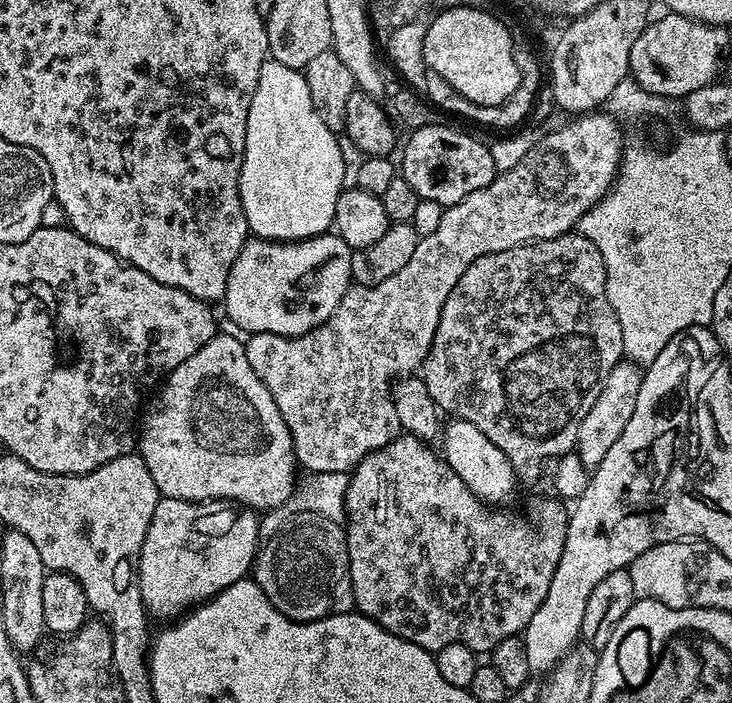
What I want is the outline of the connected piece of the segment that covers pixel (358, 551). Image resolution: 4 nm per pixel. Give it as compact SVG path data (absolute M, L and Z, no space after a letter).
M407 434L397 435L386 446L371 452L362 462L352 469L348 478L348 489L345 496L346 531L348 533L348 557L350 558L350 582L354 590L354 608L363 616L371 616L381 628L398 638L406 638L430 653L438 653L451 644L461 644L477 654L491 653L493 648L511 636L520 636L525 626L534 618L534 610L542 606L542 598L546 598L546 590L550 590L550 578L554 578L554 570L558 566L558 558L562 558L562 550L566 546L566 530L568 529L569 509L559 499L536 500L528 508L528 520L515 516L512 512L500 512L499 507L485 504L476 497L450 470L450 466L425 441Z

